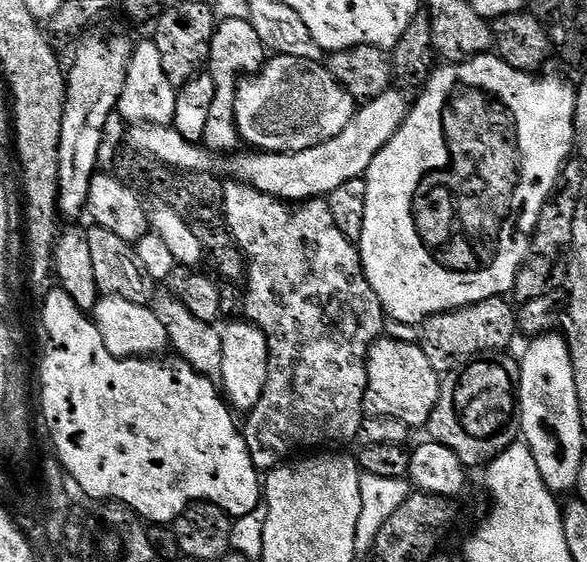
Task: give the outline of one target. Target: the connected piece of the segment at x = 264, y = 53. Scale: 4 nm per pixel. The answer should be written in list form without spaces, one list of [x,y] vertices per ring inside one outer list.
[[[246,17],[225,18],[216,25],[215,35],[211,41],[211,61],[209,63],[209,72],[213,76],[215,85],[215,95],[213,105],[209,107],[209,124],[205,124],[205,136],[203,137],[208,151],[231,149],[234,151],[236,149],[234,146],[240,145],[239,131],[235,129],[235,87],[241,76],[248,72],[262,70],[268,57],[269,51],[263,45],[261,36],[257,36],[257,28],[253,28],[253,24],[248,22]]]

